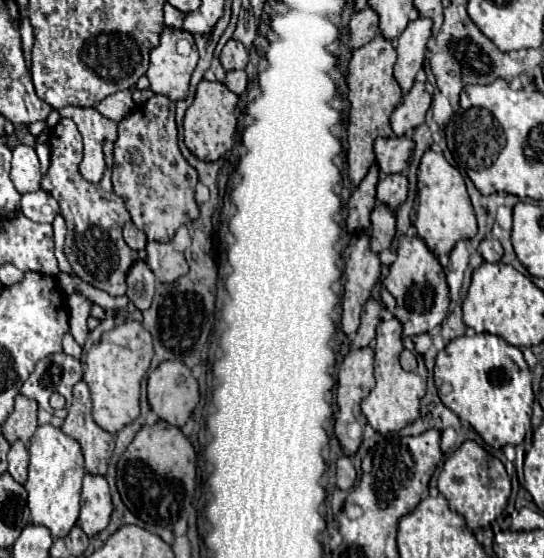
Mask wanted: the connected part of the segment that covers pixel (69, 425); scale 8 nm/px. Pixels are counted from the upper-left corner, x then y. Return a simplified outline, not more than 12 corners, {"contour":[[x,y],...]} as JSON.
{"contour":[[84,379],[62,431],[80,443],[86,471],[106,475],[114,437],[92,419]]}

